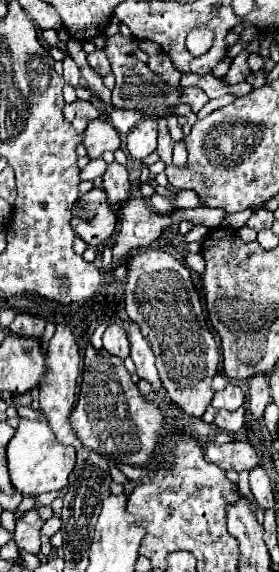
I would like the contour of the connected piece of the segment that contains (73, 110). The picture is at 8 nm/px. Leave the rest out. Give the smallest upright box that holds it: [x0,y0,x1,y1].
[63,100,99,134]

